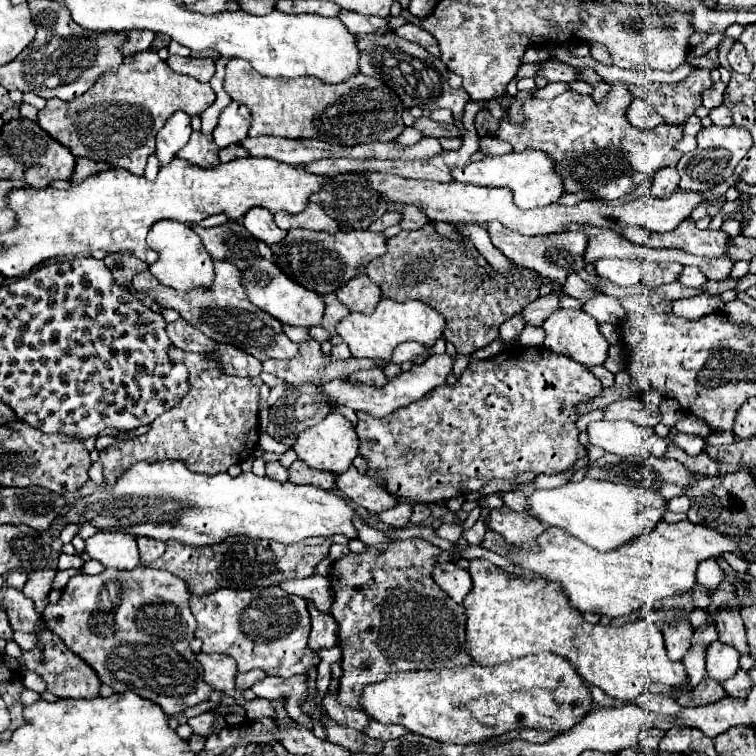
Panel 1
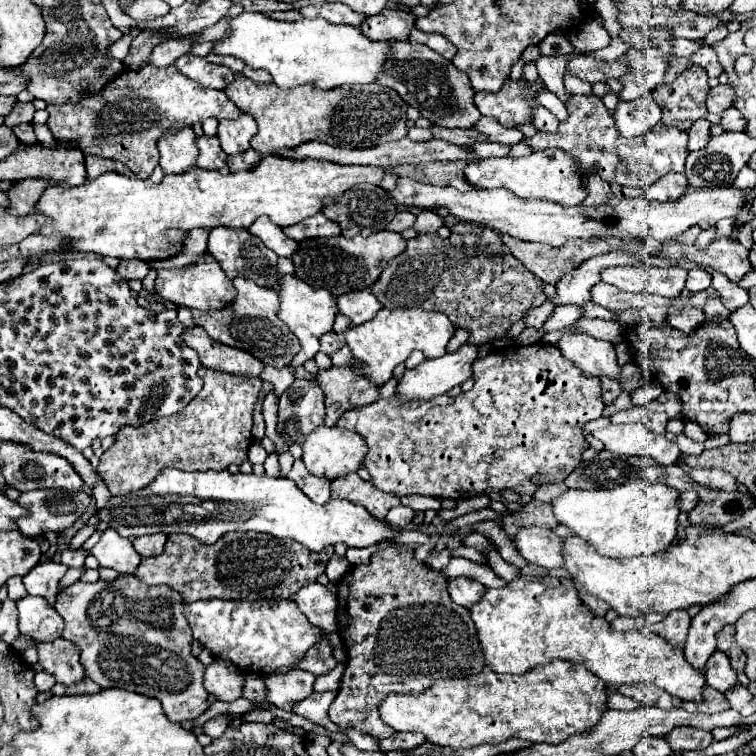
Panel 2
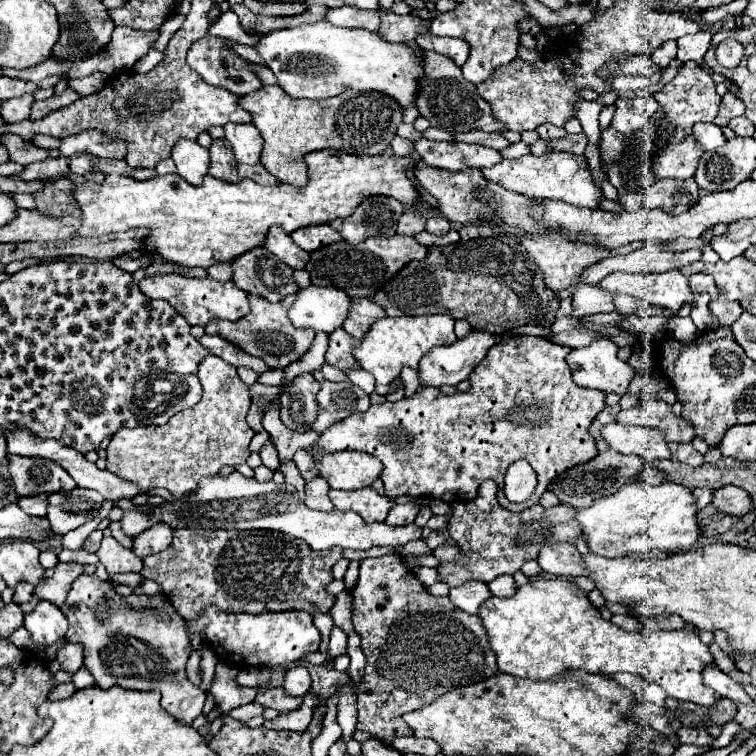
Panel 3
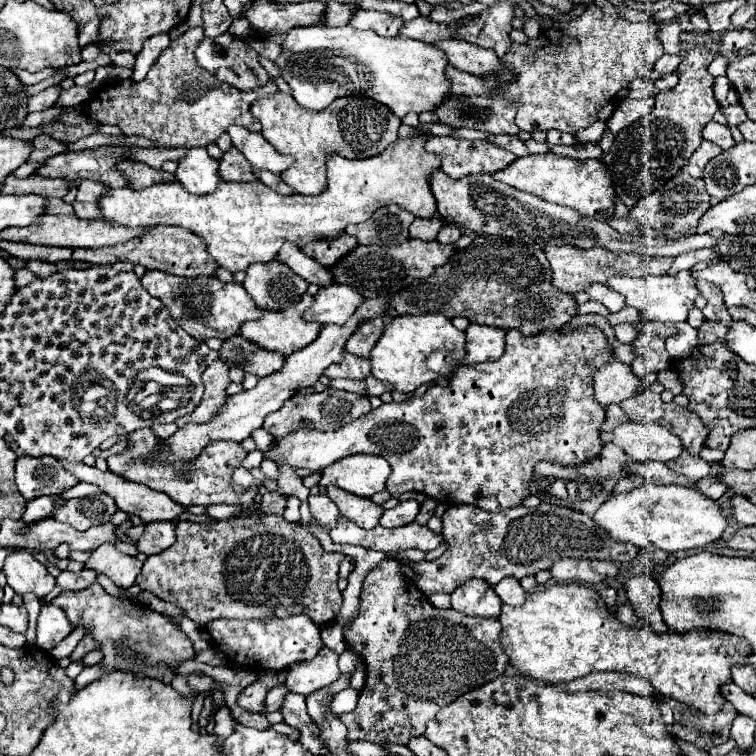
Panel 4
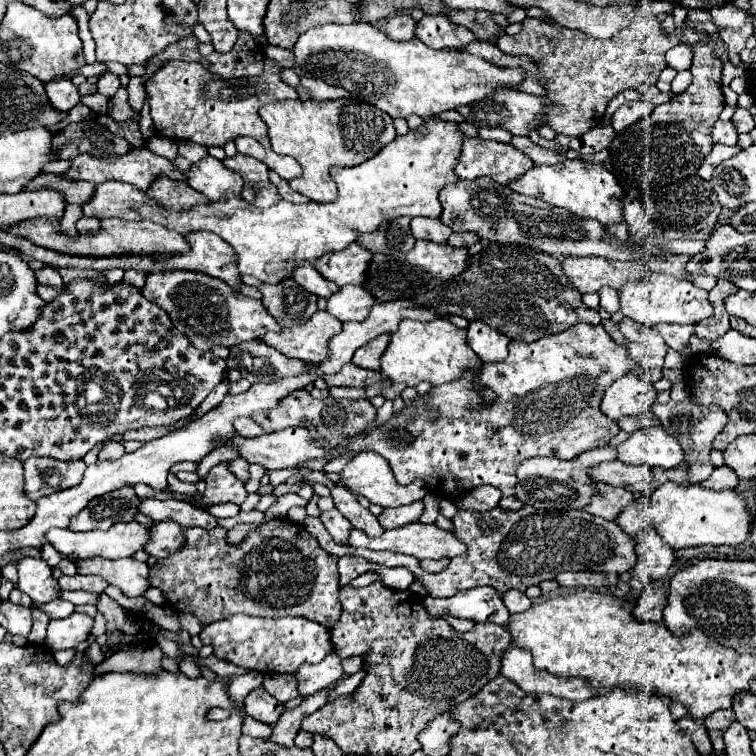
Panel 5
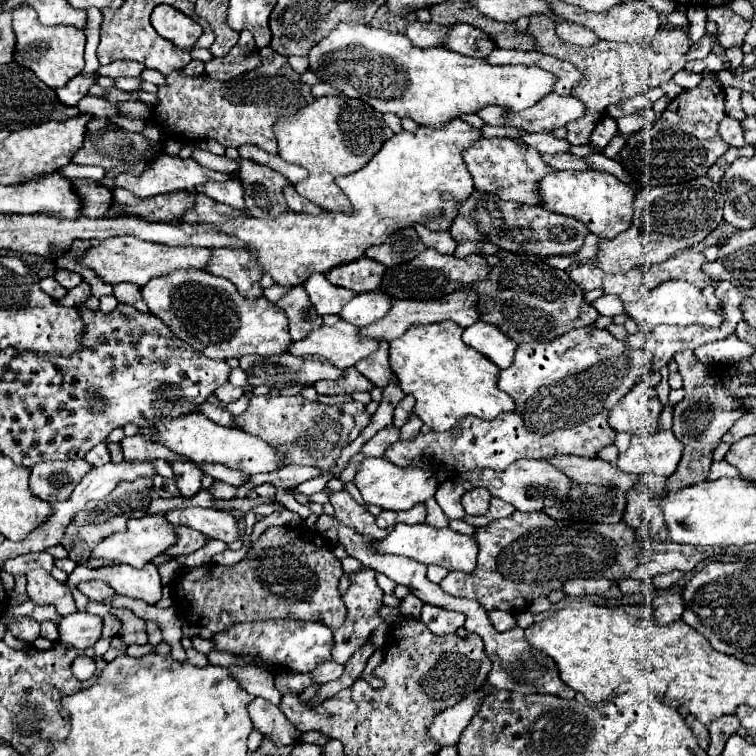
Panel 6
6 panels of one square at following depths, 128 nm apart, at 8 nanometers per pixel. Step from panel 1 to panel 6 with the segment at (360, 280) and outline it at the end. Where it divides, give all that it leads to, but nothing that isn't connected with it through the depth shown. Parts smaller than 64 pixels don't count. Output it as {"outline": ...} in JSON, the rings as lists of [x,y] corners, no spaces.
{"outline":[[[382,340],[378,344],[378,350],[372,352],[372,356],[368,356],[368,358],[360,360],[360,364],[356,364],[356,370],[360,374],[364,374],[378,388],[384,388],[392,378],[392,370],[388,364],[388,342]]]}

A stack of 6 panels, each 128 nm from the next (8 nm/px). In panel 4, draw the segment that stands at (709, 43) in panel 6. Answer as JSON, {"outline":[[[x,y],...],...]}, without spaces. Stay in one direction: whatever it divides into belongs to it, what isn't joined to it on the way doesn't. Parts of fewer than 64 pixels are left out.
{"outline":[[[664,54],[664,56],[660,56],[660,58],[656,60],[654,70],[656,70],[656,72],[660,72],[660,74],[670,74],[670,72],[676,72],[678,64],[680,64],[680,58],[678,58],[678,56]]]}

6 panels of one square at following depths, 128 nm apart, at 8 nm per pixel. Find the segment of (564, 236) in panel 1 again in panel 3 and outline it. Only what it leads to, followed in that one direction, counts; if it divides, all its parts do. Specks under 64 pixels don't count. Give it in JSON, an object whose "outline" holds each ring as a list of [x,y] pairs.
{"outline":[[[552,236],[522,238],[520,244],[528,252],[528,256],[532,256],[534,264],[538,264],[538,268],[542,270],[544,284],[550,290],[554,290],[554,292],[570,288],[572,284],[576,284],[578,274],[586,266],[590,266],[590,264],[594,264],[598,260],[604,260],[604,258],[608,258],[608,256],[614,254],[614,250],[608,250],[608,248],[600,248],[600,246],[594,246],[594,244],[572,244],[572,242],[566,242],[564,238],[552,238]]]}

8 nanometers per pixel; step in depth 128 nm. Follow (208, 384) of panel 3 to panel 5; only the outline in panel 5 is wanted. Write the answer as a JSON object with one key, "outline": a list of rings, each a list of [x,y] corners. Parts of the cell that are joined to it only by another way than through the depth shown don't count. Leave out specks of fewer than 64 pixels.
{"outline":[[[220,462],[216,464],[208,476],[204,478],[206,490],[200,494],[196,492],[194,504],[200,508],[208,508],[212,504],[222,504],[222,502],[234,502],[242,504],[248,496],[244,482],[240,482],[232,472],[230,472],[230,462]]]}

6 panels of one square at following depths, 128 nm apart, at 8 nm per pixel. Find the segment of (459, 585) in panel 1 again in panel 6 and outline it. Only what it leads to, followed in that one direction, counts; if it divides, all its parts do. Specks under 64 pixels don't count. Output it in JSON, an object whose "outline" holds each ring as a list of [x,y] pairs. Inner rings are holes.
{"outline":[[[424,604],[420,620],[434,632],[434,634],[450,634],[464,626],[464,614],[436,608],[434,604]],[[496,608],[488,610],[488,618],[498,632],[504,632],[504,630],[510,630],[510,628],[516,626],[514,616],[510,612],[504,612],[504,610],[496,610]]]}

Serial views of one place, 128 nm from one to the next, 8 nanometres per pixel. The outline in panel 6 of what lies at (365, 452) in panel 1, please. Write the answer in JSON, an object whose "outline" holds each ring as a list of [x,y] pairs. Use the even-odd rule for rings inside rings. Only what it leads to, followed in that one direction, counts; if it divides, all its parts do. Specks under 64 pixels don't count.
{"outline":[[[584,326],[566,332],[564,336],[550,342],[532,342],[518,344],[514,362],[510,368],[500,370],[498,388],[504,390],[516,404],[516,408],[508,414],[500,414],[494,420],[480,420],[476,416],[466,416],[448,432],[428,432],[418,434],[412,440],[398,440],[392,444],[384,458],[400,468],[414,466],[416,460],[426,460],[436,470],[448,470],[450,476],[464,474],[470,470],[504,470],[512,462],[520,458],[552,458],[562,454],[596,458],[598,452],[610,444],[614,444],[616,430],[608,424],[608,408],[612,408],[630,388],[632,384],[650,372],[652,368],[652,352],[646,348],[630,350],[622,340],[616,340],[606,328]],[[192,412],[188,416],[174,418],[174,420],[166,418],[166,420],[158,420],[154,426],[158,428],[160,444],[168,446],[178,454],[184,454],[194,462],[220,462],[230,468],[244,470],[248,474],[276,472],[286,466],[286,456],[282,456],[284,452],[280,452],[280,448],[272,448],[270,444],[264,444],[264,440],[256,436],[248,436],[244,430],[234,430],[234,428],[214,424],[204,414]]]}

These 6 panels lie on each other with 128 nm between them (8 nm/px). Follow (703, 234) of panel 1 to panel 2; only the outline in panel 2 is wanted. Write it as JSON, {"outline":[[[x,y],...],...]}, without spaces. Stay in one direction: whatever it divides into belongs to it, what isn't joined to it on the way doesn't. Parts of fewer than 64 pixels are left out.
{"outline":[[[728,236],[712,240],[706,250],[698,250],[694,244],[692,246],[680,244],[676,238],[672,238],[662,242],[660,256],[670,260],[678,260],[678,258],[694,260],[702,266],[710,266],[726,274],[732,282],[738,282],[748,270],[752,270],[748,262],[748,250],[738,240],[732,240]]]}

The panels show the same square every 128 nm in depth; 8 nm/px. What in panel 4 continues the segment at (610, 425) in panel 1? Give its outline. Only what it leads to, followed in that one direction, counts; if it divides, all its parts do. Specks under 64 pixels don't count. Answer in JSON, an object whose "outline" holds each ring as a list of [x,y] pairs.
{"outline":[[[624,422],[612,430],[612,442],[620,446],[632,460],[676,460],[682,452],[680,440],[660,424]]]}

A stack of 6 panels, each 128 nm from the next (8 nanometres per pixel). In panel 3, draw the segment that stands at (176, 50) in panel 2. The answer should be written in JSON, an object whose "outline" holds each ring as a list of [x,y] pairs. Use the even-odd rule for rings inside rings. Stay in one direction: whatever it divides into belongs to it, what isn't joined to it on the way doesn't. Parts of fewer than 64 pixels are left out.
{"outline":[[[232,10],[224,12],[224,14],[216,20],[216,24],[212,24],[212,26],[208,28],[208,34],[210,34],[210,36],[220,36],[220,38],[230,38],[230,40],[236,40],[236,42],[248,44],[248,46],[252,44],[252,38],[244,32],[238,16],[236,16]],[[150,48],[150,52],[146,56],[142,56],[136,64],[134,64],[134,70],[136,72],[150,72],[154,70],[160,62],[164,60],[164,52],[156,50],[156,48]]]}

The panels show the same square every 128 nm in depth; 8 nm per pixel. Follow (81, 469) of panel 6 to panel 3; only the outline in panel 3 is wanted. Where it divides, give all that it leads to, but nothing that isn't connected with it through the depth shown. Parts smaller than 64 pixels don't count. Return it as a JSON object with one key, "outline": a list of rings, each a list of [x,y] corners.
{"outline":[[[10,454],[8,470],[18,496],[36,496],[76,488],[76,482],[68,476],[68,472],[64,472],[60,464],[46,458],[32,460]]]}

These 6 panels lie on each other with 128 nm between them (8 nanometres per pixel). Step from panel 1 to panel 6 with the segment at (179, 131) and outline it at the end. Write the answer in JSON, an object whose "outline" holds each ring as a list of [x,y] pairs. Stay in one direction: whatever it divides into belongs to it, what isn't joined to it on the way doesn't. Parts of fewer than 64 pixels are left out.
{"outline":[[[230,176],[230,180],[226,182],[206,182],[196,186],[196,192],[202,192],[206,196],[210,196],[212,200],[218,200],[222,204],[228,204],[232,208],[244,210],[244,190],[238,178]]]}

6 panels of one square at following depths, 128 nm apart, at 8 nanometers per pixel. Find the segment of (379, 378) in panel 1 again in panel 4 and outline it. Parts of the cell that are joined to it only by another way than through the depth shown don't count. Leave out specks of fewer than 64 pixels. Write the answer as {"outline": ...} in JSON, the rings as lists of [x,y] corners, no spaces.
{"outline":[[[324,390],[324,392],[314,392],[314,394],[296,394],[292,396],[292,400],[288,400],[288,404],[284,404],[284,408],[280,408],[278,412],[272,412],[266,420],[264,420],[264,430],[268,430],[274,438],[286,436],[288,432],[300,430],[300,428],[316,428],[316,430],[336,430],[342,424],[348,424],[360,416],[364,416],[370,410],[370,402],[368,396],[364,394],[352,394],[346,390]]]}

